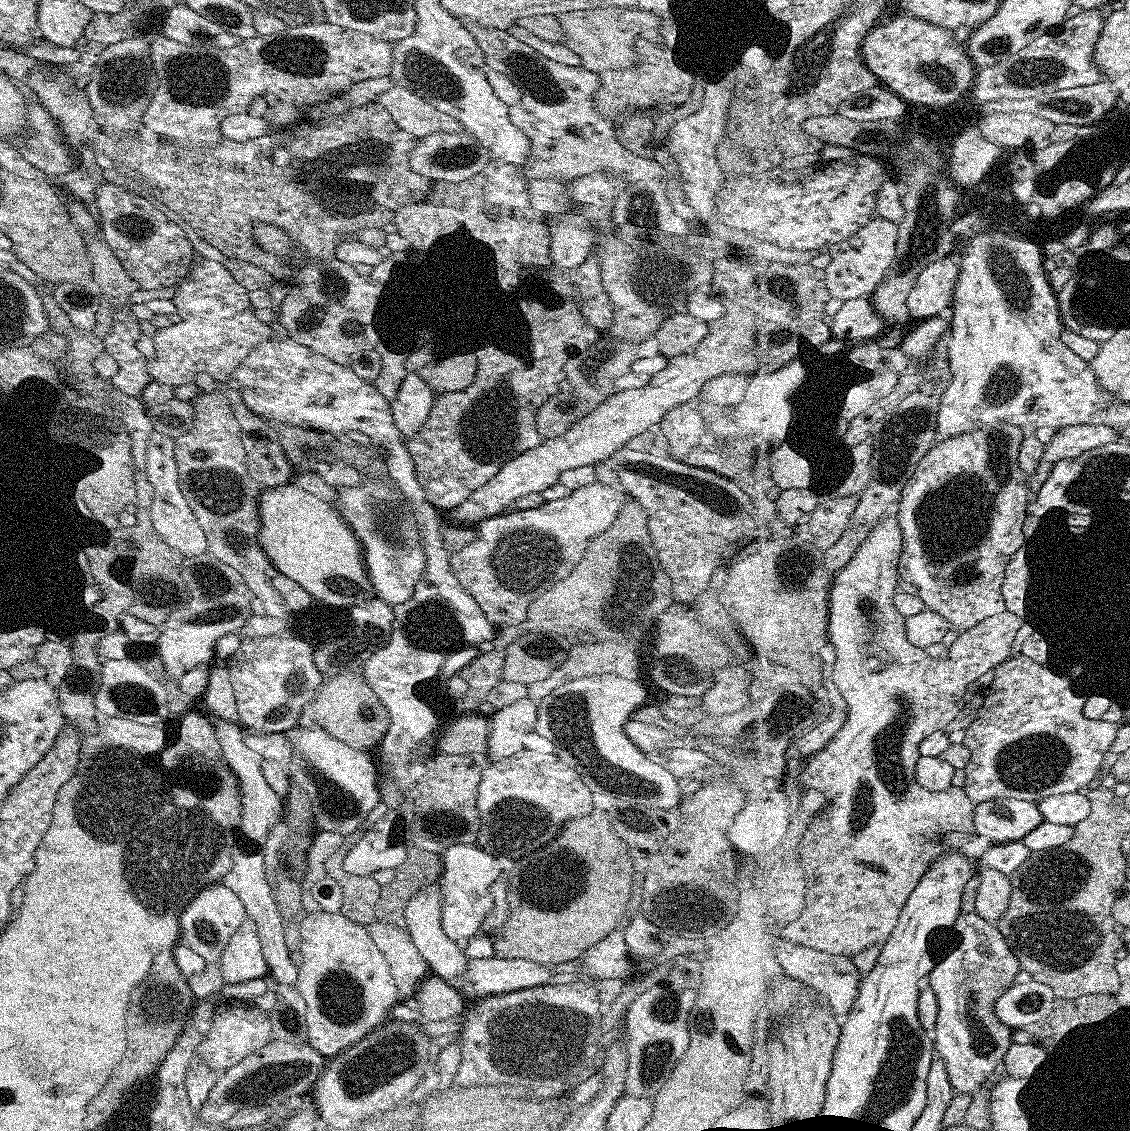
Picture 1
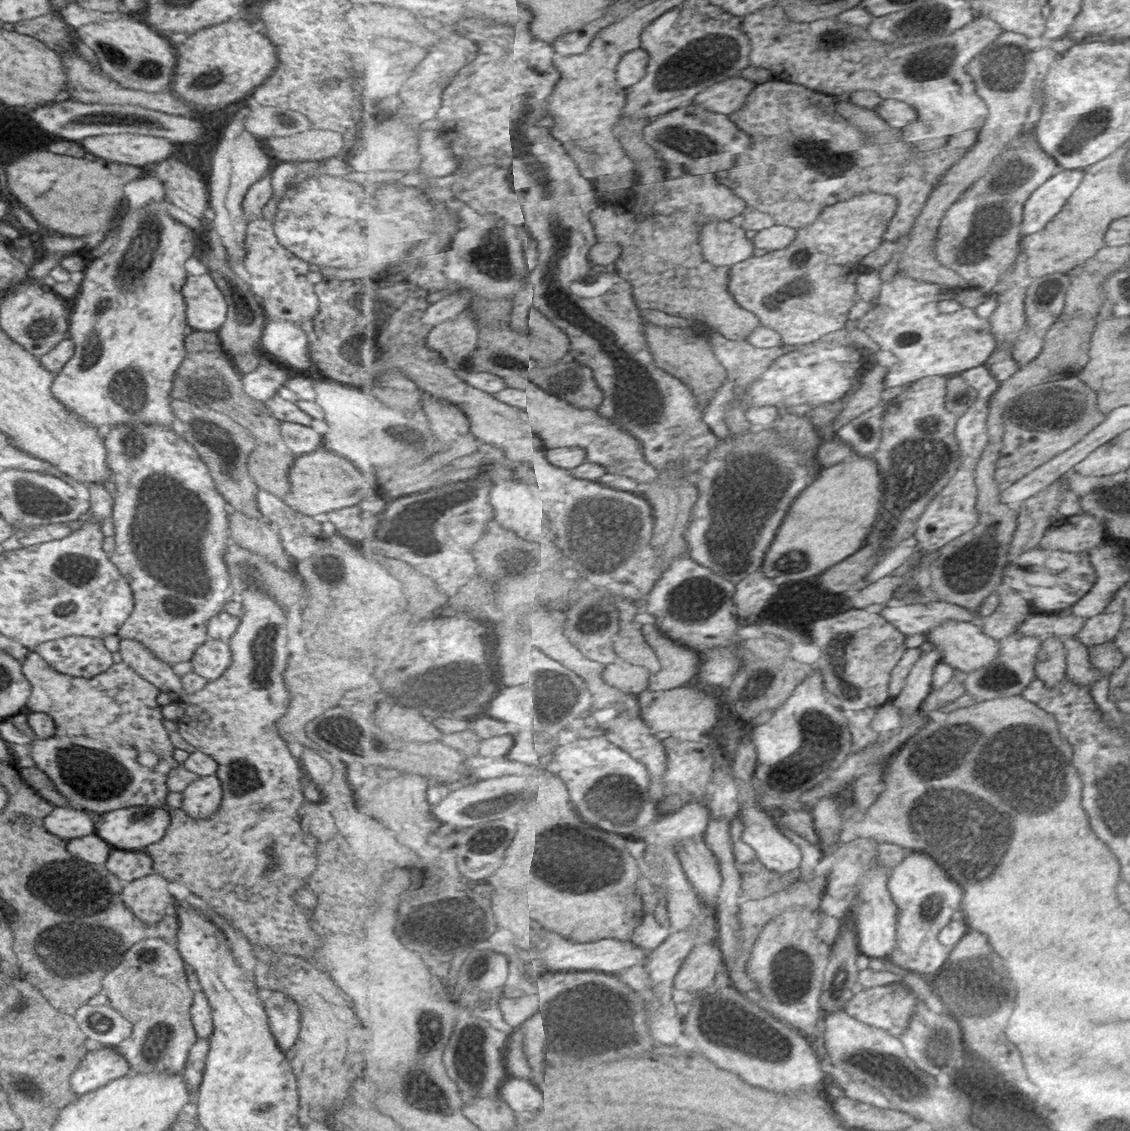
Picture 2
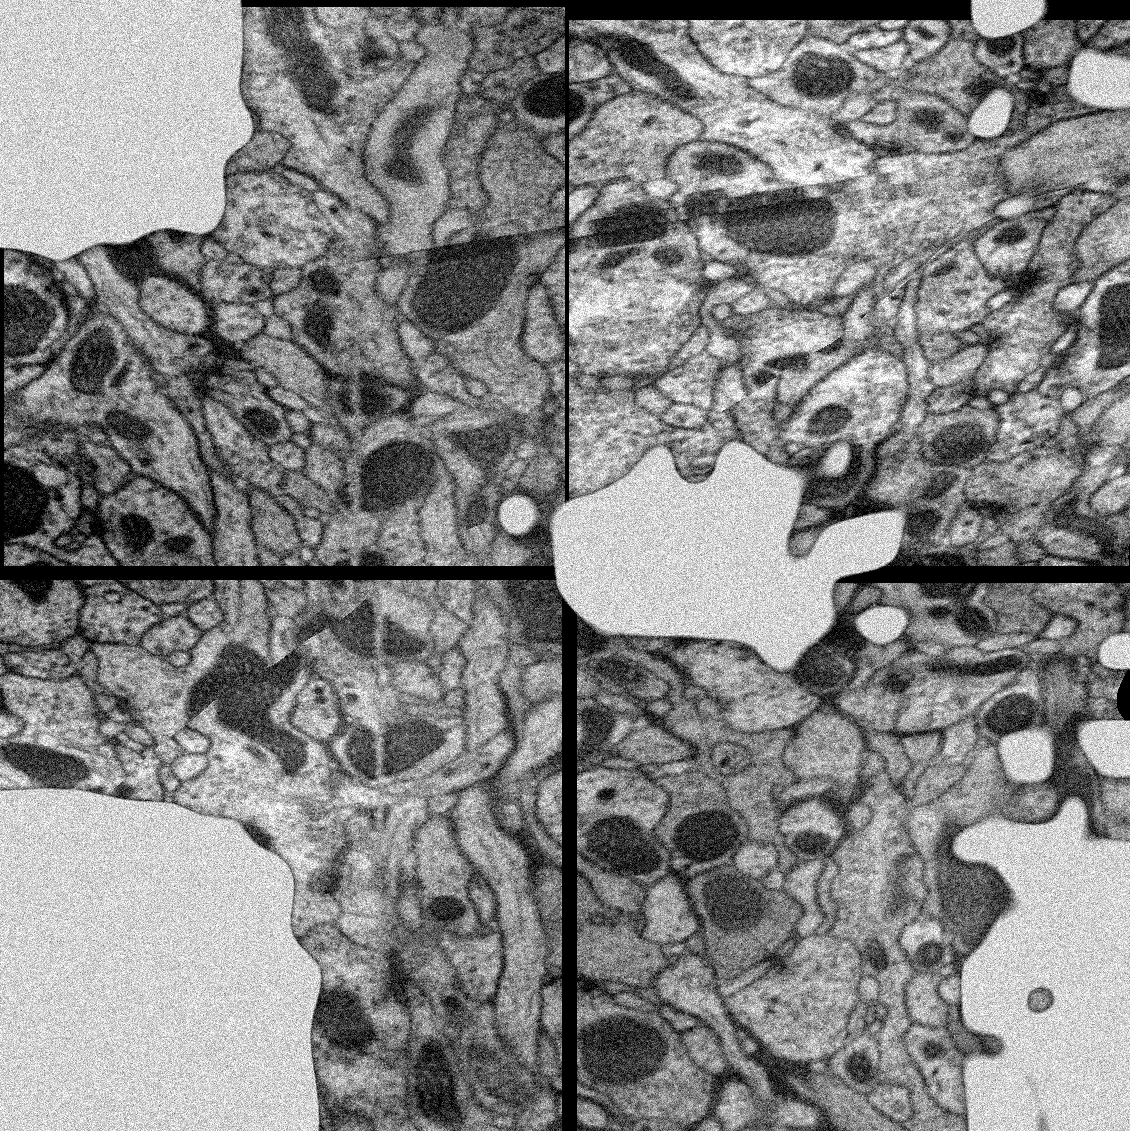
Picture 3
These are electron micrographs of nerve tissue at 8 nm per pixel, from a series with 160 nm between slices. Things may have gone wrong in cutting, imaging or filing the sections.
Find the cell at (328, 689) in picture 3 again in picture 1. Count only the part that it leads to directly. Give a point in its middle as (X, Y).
(816, 741)

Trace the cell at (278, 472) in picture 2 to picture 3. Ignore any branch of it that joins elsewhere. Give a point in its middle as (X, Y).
(271, 526)

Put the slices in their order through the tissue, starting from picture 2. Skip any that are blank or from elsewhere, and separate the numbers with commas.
2, 1, 3

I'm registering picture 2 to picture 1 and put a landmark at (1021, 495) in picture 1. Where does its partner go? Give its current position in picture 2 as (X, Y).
(108, 512)

